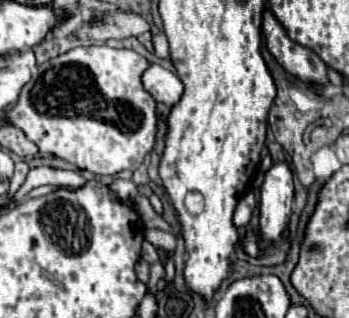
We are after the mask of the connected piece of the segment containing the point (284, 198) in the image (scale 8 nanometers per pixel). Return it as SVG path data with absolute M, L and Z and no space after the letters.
M275 163L259 193L259 235L267 241L279 241L287 229L293 207L293 175L287 163Z

